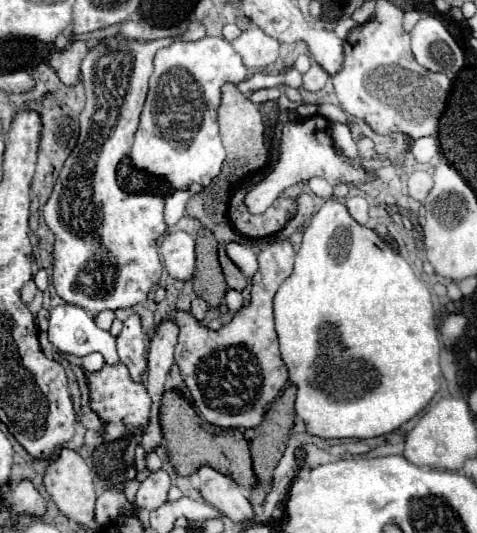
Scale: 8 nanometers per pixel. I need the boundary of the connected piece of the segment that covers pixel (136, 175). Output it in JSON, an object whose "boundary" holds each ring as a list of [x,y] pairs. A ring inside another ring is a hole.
{"boundary":[[[128,153],[126,157],[122,158],[117,167],[118,171],[116,171],[118,185],[120,185],[122,191],[126,191],[126,193],[144,193],[144,195],[160,195],[160,197],[168,197],[172,193],[172,187],[166,181],[158,179],[152,173],[134,169],[132,166],[134,165]]]}

